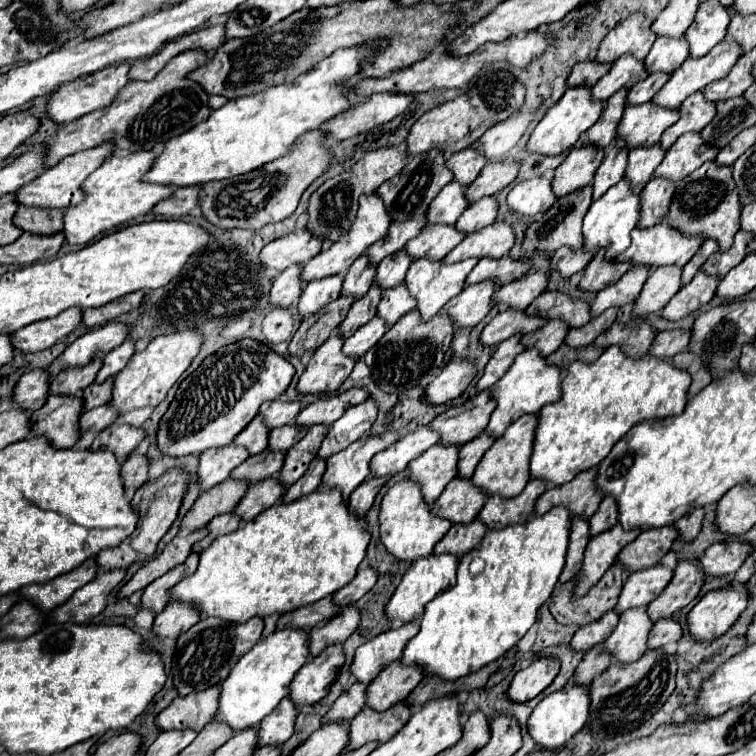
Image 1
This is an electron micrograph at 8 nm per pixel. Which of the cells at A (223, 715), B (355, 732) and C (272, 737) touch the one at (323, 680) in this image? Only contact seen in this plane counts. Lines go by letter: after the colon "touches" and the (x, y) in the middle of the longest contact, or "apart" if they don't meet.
A: touches (294, 676)
B: apart
C: touches (292, 703)

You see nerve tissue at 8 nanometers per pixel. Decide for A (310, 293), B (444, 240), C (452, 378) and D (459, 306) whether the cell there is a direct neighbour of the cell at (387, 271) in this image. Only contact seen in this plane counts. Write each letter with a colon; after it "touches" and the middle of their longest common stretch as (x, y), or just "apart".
A: apart
B: touches (407, 254)
C: apart
D: apart

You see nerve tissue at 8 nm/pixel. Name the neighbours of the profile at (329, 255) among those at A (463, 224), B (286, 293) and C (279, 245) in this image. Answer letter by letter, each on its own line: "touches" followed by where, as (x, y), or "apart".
A: apart
B: touches (299, 276)
C: touches (312, 257)

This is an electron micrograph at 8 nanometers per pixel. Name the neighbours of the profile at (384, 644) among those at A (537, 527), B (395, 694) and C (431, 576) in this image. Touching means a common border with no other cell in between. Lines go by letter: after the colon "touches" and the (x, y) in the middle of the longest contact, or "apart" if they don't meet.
A: touches (410, 639)
B: touches (383, 669)
C: touches (407, 622)

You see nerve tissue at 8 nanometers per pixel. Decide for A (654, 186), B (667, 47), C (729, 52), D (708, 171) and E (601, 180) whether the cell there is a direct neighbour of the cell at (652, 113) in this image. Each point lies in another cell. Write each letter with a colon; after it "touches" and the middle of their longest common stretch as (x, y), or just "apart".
A: apart
B: apart
C: touches (662, 106)
D: apart
E: touches (624, 143)

